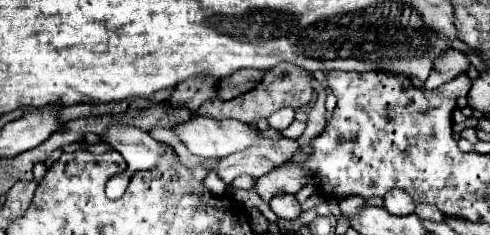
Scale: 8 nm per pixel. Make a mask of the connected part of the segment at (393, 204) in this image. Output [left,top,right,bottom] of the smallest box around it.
[384,189,416,215]

